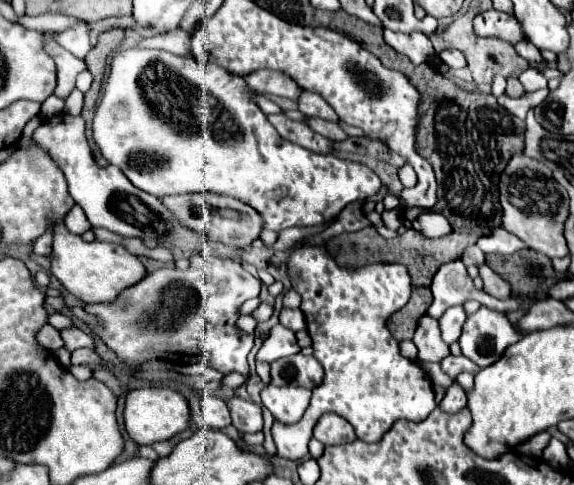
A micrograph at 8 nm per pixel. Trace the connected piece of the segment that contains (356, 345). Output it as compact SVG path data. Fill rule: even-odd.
M306 247L306 249L294 249L288 261L288 275L292 281L292 287L302 297L302 313L308 323L308 333L312 337L314 357L324 369L322 385L314 387L312 401L302 419L294 425L282 425L280 421L274 421L272 425L272 439L276 443L278 457L286 459L300 459L308 455L308 441L312 439L312 429L318 423L318 419L324 413L336 413L344 417L354 429L358 439L376 443L382 439L386 429L398 419L408 421L422 421L434 411L434 389L428 379L428 375L422 371L418 363L412 363L410 359L404 359L398 349L398 341L390 335L386 327L386 319L402 309L410 299L410 275L406 267L402 265L372 265L362 267L358 271L342 269L330 259L324 251L324 247Z

